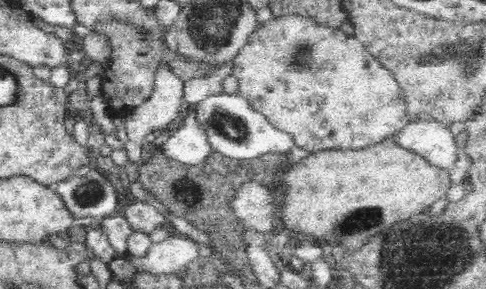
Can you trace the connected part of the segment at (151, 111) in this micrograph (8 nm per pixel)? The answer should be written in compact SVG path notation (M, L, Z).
M158 62L151 95L140 106L136 106L130 116L126 116L125 128L129 140L125 149L130 162L135 165L142 163L141 148L147 134L153 132L163 137L169 134L169 124L179 116L183 88L184 81L165 62Z

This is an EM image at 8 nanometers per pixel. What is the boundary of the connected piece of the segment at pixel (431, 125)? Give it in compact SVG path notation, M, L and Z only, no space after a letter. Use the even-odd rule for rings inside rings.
M422 116L416 122L412 120L404 130L400 130L396 142L424 156L434 166L448 170L454 167L459 151L449 126L440 124L434 118L422 118Z

